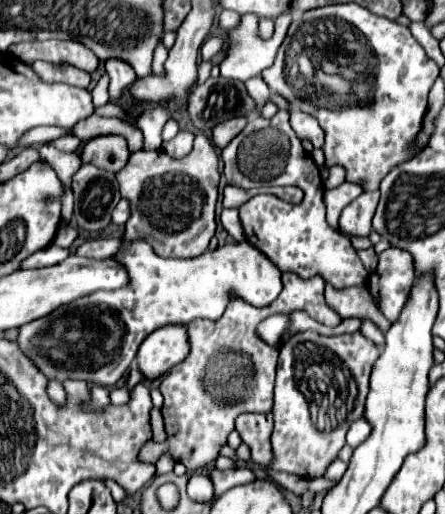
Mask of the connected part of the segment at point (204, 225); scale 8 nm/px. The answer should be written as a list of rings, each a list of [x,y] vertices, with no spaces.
[[[199,133],[195,137],[193,149],[189,155],[183,159],[171,159],[163,151],[137,151],[129,157],[127,167],[123,171],[115,173],[119,181],[119,193],[131,203],[131,219],[125,225],[125,235],[121,238],[113,238],[113,242],[108,242],[107,237],[97,237],[86,240],[83,245],[77,247],[75,255],[81,257],[91,257],[91,259],[101,259],[101,257],[111,257],[115,251],[119,250],[121,241],[133,241],[133,239],[143,239],[147,241],[153,251],[159,257],[177,257],[177,259],[187,259],[187,257],[199,257],[201,253],[207,251],[211,237],[215,235],[215,203],[217,203],[217,185],[219,185],[219,155],[217,149],[213,147],[211,139],[205,133]]]

